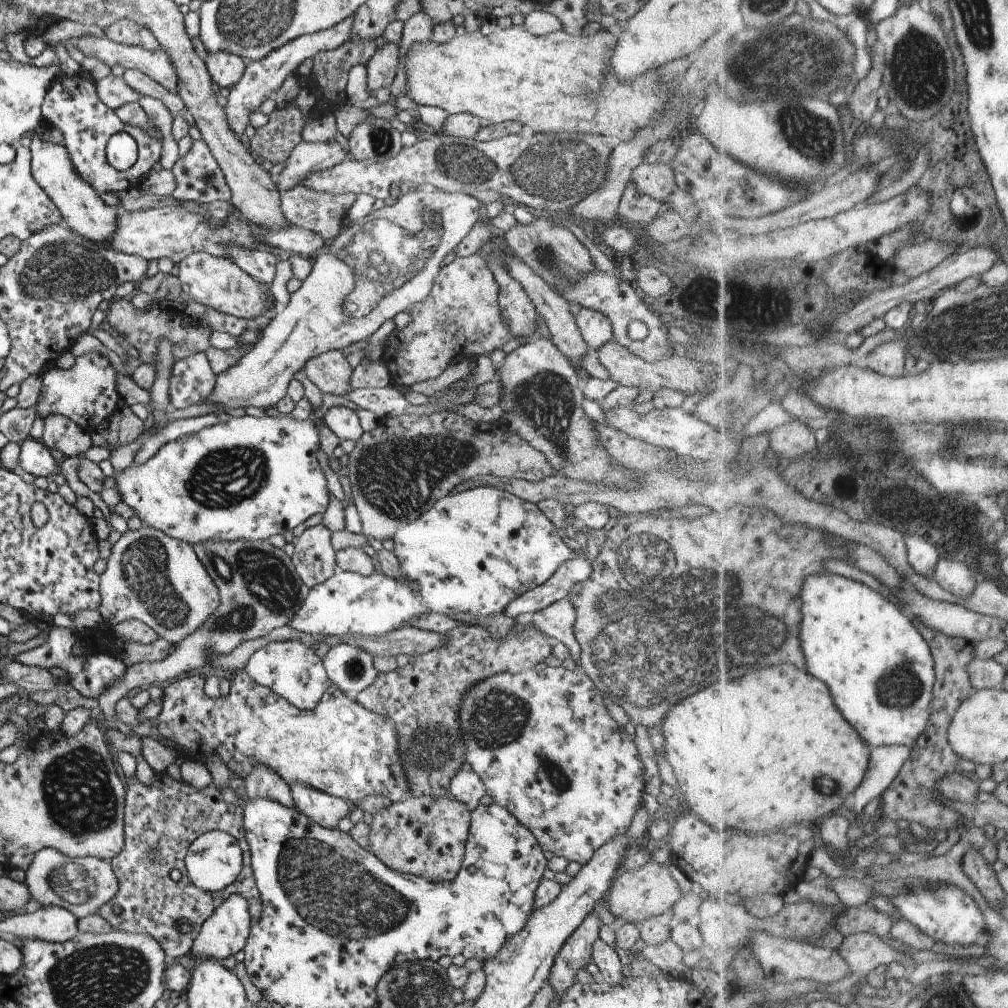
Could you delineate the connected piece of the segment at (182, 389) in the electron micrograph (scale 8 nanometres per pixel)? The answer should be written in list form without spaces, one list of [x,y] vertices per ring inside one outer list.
[[[204,353],[177,360],[169,378],[171,410],[205,402],[216,382],[217,376]]]

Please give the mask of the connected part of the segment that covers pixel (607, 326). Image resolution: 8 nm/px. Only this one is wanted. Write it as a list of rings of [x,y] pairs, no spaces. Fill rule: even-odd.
[[[582,307],[575,319],[590,352],[595,354],[608,341],[614,340],[611,322],[601,312]]]

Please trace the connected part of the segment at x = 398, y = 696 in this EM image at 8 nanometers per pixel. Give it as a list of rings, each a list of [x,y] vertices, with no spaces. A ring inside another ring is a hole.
[[[531,622],[526,625],[518,623],[514,633],[498,640],[492,638],[489,630],[484,627],[456,625],[450,632],[444,634],[447,641],[444,646],[411,656],[408,664],[398,667],[394,672],[378,673],[376,680],[370,686],[353,696],[366,710],[390,719],[396,727],[399,753],[409,782],[410,797],[433,795],[446,798],[454,775],[461,768],[468,768],[463,732],[459,727],[459,710],[463,696],[474,685],[488,677],[503,672],[523,673],[546,660],[546,657],[553,652],[553,641],[542,635],[544,634]]]

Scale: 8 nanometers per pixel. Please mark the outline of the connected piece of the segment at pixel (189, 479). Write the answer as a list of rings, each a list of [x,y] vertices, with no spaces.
[[[290,416],[230,417],[228,422],[167,442],[145,464],[132,463],[124,471],[116,471],[116,489],[122,494],[123,502],[142,520],[143,526],[161,530],[192,546],[202,541],[268,539],[274,534],[294,530],[318,512],[323,514],[329,505],[331,493],[317,459],[320,446],[316,424],[310,418],[301,421]]]

